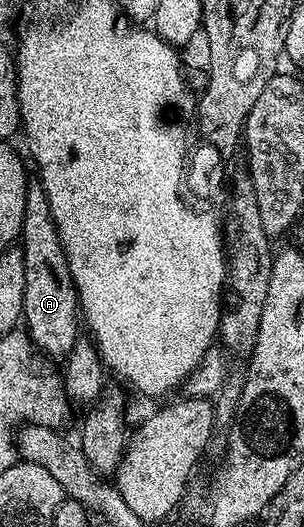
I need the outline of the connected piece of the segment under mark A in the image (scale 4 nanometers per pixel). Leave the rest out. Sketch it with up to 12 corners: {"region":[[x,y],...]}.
{"region":[[37,181],[19,246],[23,319],[38,352],[68,356],[77,290]]}

